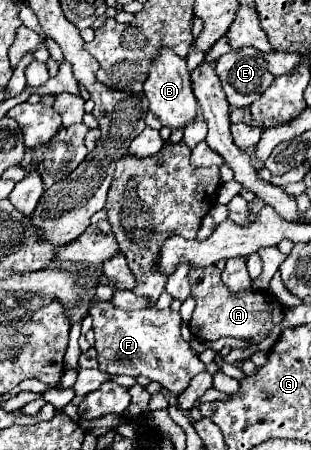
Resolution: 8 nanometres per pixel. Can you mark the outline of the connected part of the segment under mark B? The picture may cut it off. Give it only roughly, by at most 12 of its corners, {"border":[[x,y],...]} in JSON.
{"border":[[161,49],[145,81],[149,111],[179,129],[197,117],[187,63]]}

